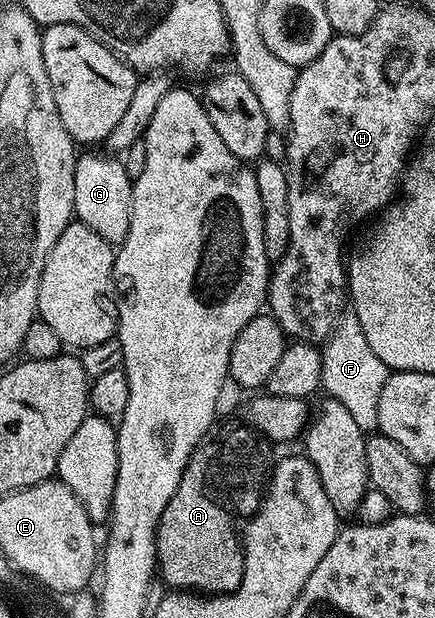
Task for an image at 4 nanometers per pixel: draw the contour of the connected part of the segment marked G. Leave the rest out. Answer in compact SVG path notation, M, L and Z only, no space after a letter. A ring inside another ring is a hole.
M109 153L84 155L75 165L75 201L73 214L76 222L87 225L103 241L110 245L120 245L127 237L133 212L133 180L127 177L125 164L120 158Z

